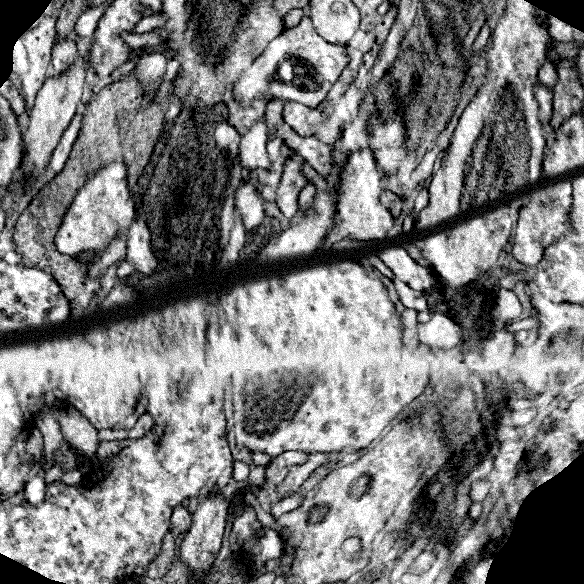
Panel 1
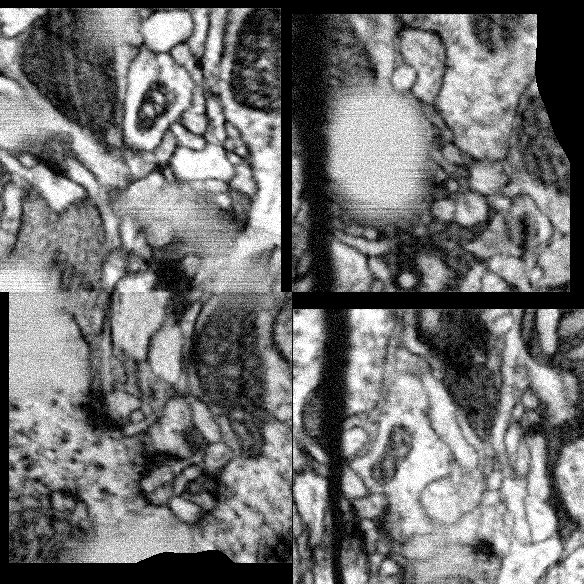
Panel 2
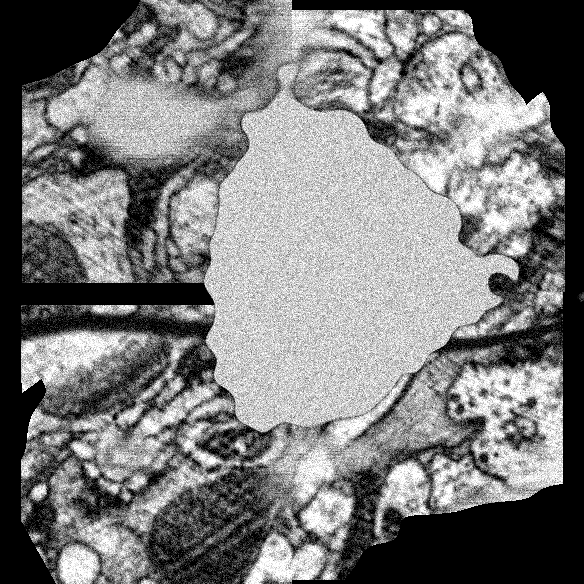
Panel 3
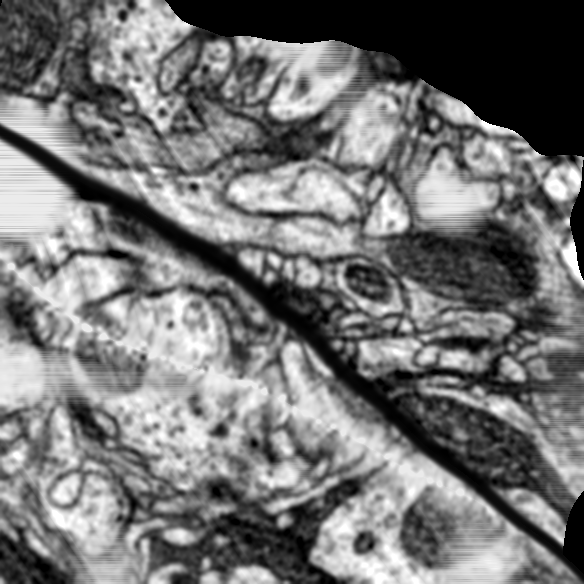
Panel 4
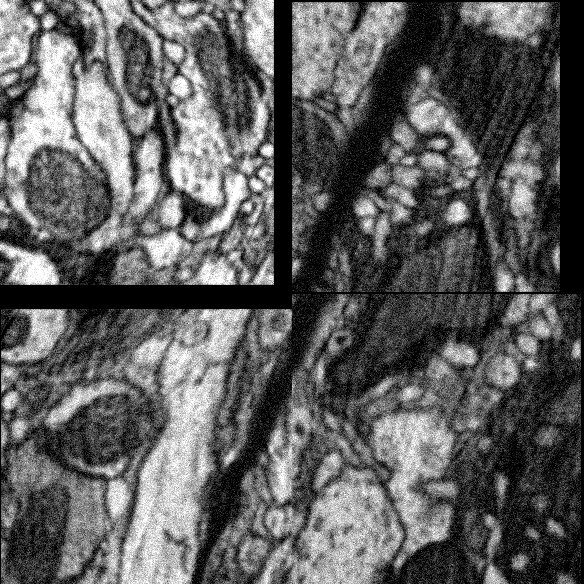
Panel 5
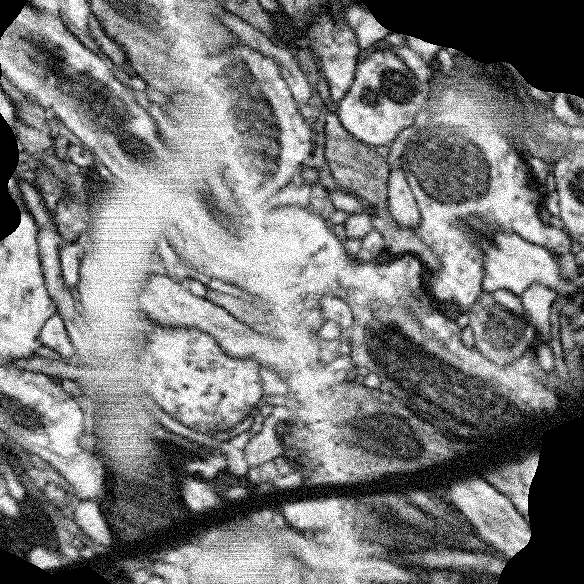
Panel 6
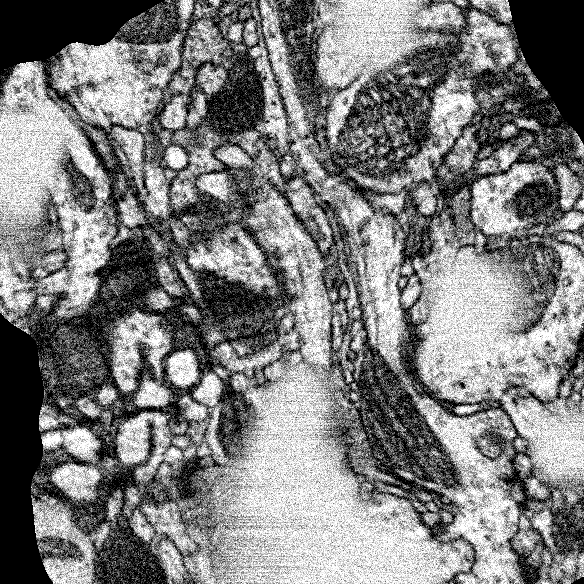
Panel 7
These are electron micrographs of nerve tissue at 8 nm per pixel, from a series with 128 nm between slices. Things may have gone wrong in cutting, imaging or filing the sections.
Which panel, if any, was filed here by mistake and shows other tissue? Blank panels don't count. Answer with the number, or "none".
none

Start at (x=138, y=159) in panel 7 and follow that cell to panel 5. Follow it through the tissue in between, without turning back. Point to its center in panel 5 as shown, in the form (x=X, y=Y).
(x=334, y=463)

